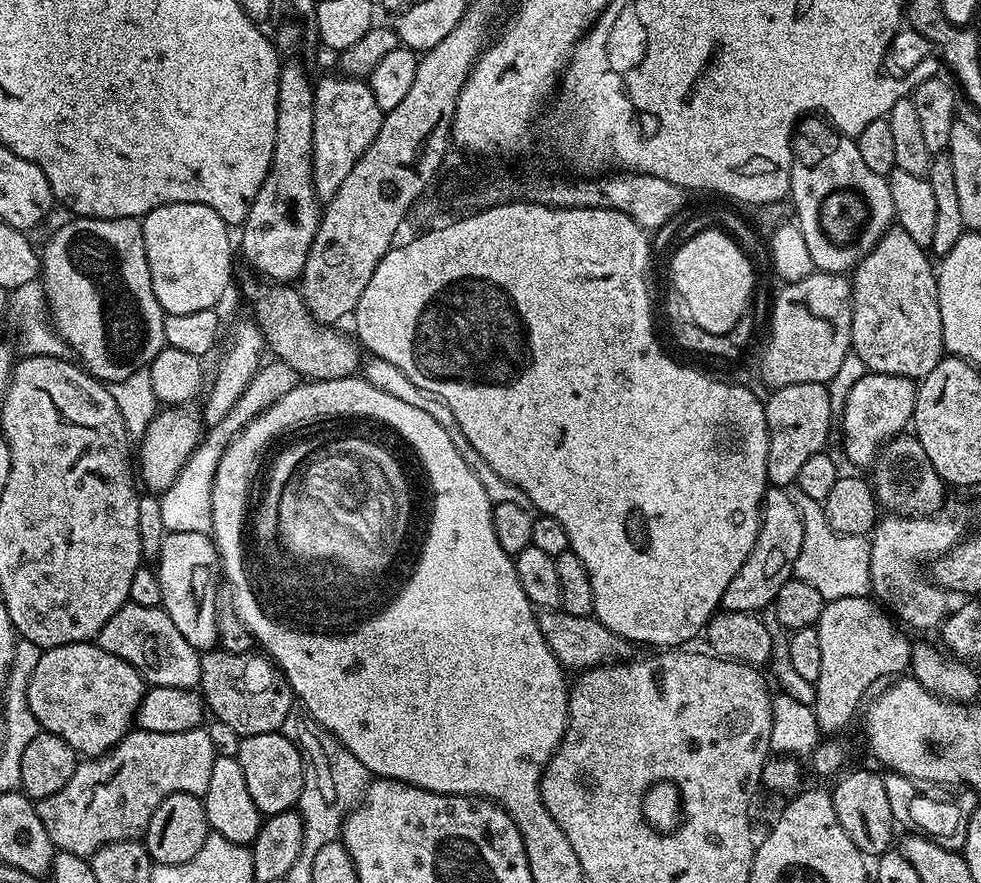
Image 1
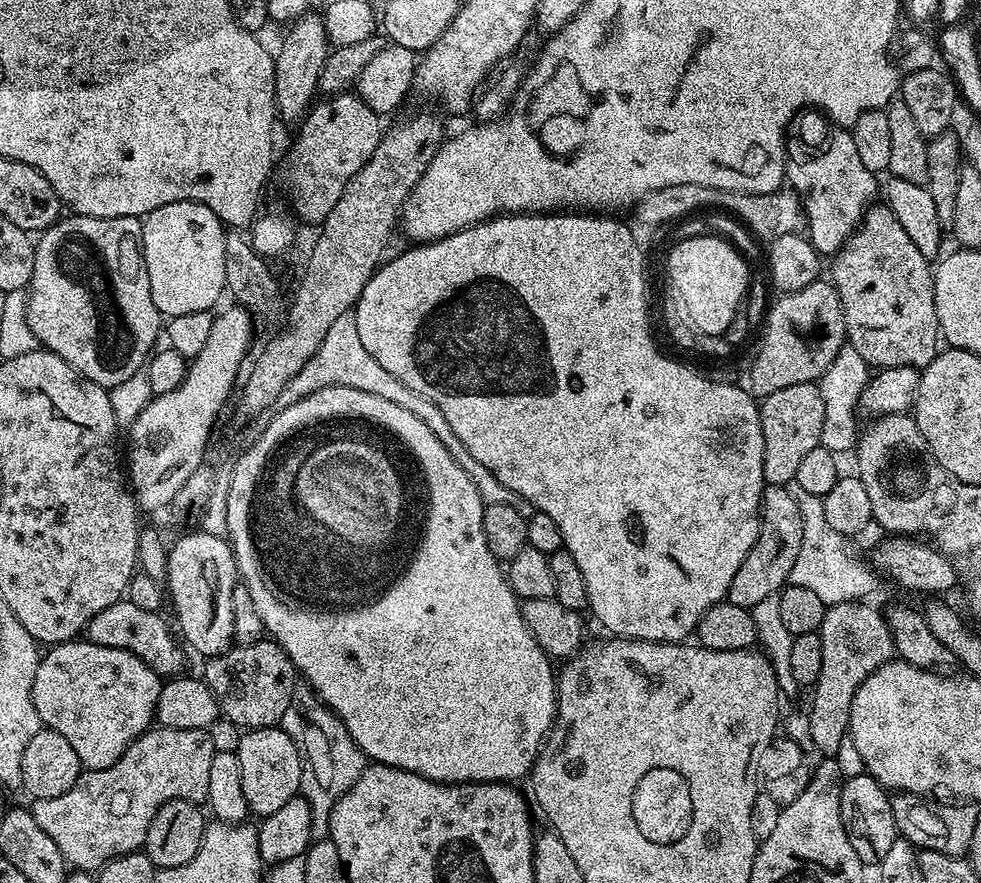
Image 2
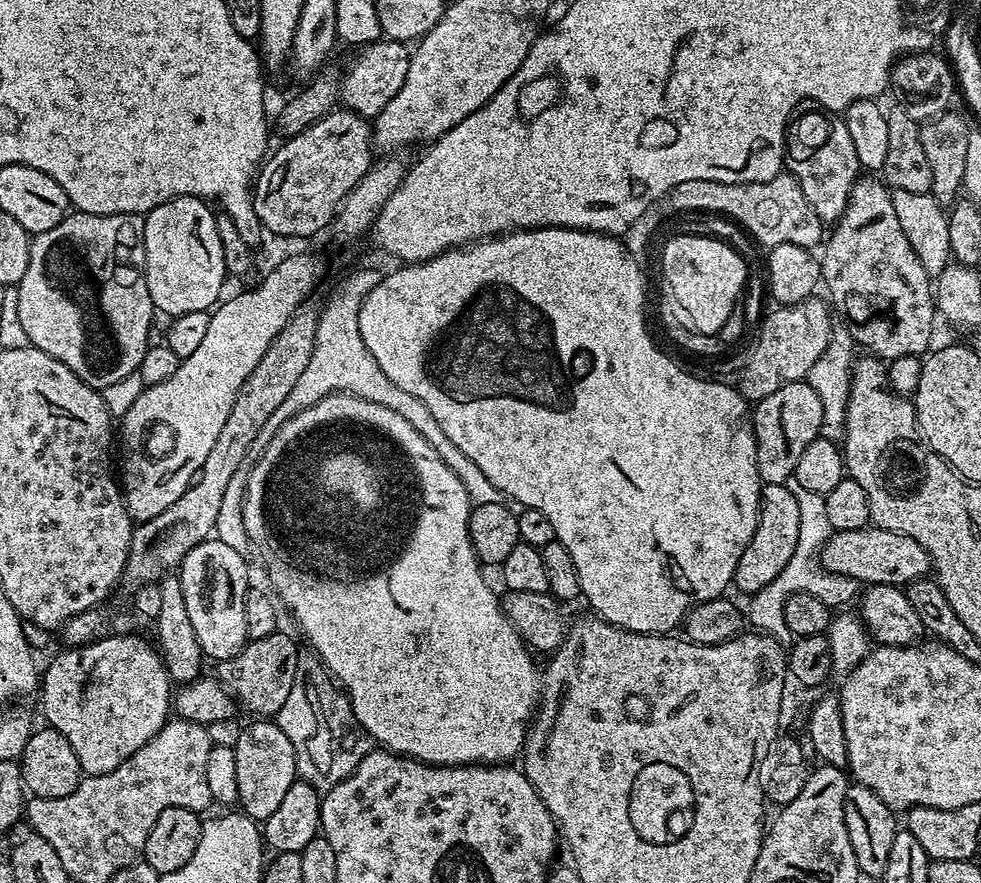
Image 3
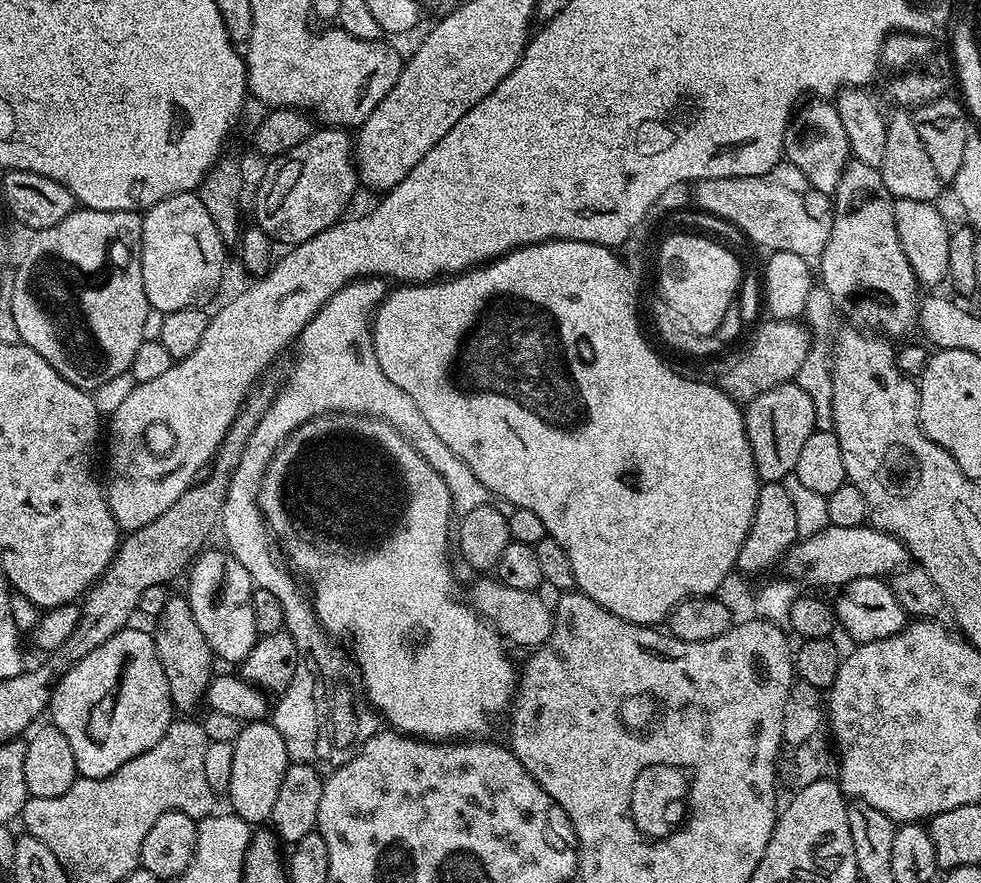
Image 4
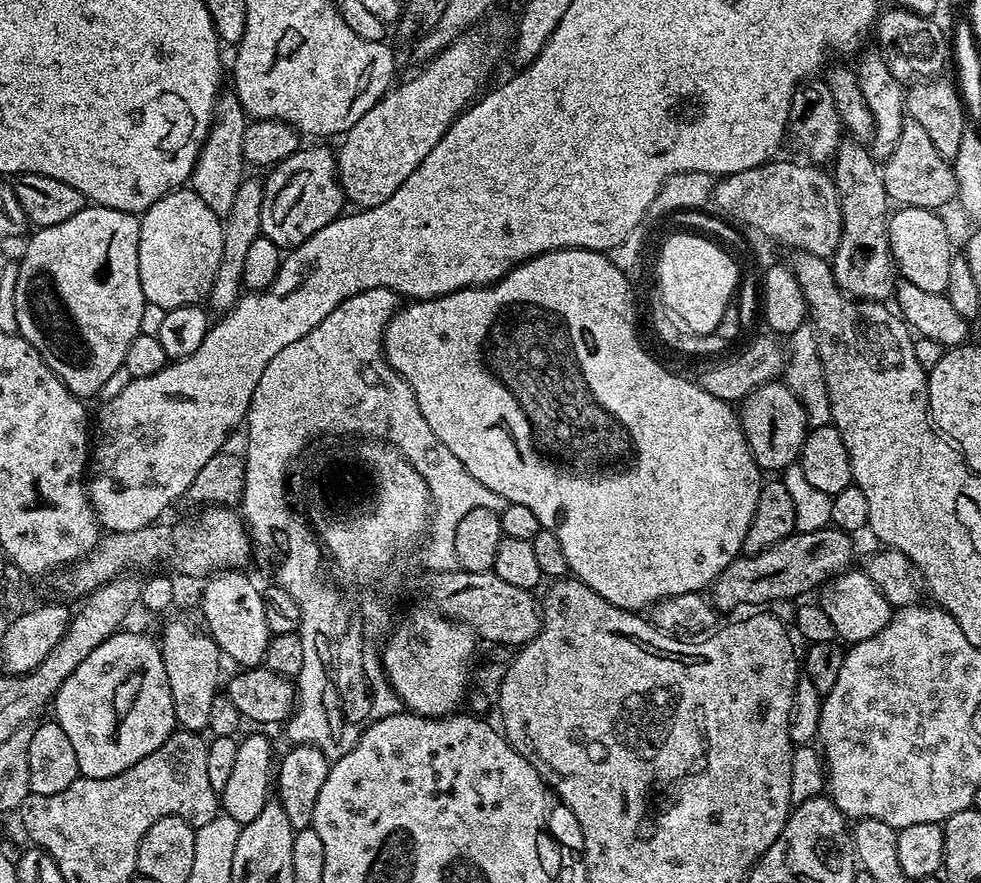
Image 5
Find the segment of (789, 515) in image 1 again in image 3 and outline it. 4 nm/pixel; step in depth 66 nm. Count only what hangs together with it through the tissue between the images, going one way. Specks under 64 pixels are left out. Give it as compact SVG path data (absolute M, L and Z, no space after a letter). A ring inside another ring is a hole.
M765 484L760 489L760 517L754 538L746 546L736 567L734 588L752 597L756 591L774 582L782 566L790 562L794 546L798 546L798 501L790 494L787 484Z

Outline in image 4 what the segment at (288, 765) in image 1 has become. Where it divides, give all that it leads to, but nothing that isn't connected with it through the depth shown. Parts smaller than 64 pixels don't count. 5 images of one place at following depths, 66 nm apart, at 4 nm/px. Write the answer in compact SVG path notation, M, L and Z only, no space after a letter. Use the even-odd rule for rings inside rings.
M267 719L253 720L245 723L240 729L238 738L231 743L234 750L234 766L230 770L230 782L228 783L228 791L226 799L230 807L231 815L242 818L247 824L260 826L265 822L271 821L272 811L274 810L274 802L278 798L278 786L282 786L282 778L286 774L290 757L286 750L286 742L282 738L282 734L278 734L276 727Z

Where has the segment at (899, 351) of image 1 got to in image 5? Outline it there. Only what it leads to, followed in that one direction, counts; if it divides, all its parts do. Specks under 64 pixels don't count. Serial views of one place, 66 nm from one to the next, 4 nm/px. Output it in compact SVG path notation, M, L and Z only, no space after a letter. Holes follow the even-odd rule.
M851 137L841 139L832 160L832 177L840 202L840 242L830 263L836 284L856 300L882 302L895 289L896 267L888 242L890 201L885 192L883 173L871 151Z

